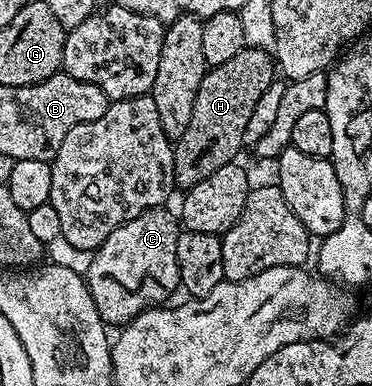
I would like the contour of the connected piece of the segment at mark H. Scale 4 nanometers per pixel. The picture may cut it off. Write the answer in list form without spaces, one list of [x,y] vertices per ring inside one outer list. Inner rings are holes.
[[[251,46],[236,52],[225,64],[207,69],[204,80],[200,80],[200,92],[196,92],[196,104],[192,104],[192,120],[188,120],[184,136],[173,143],[175,187],[191,190],[200,180],[239,157],[237,154],[244,149],[244,128],[248,128],[248,119],[268,84],[275,80],[275,59],[267,51]]]

